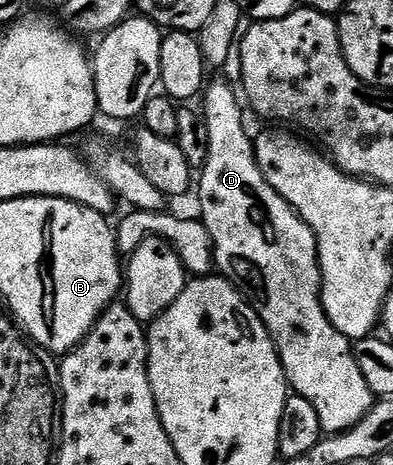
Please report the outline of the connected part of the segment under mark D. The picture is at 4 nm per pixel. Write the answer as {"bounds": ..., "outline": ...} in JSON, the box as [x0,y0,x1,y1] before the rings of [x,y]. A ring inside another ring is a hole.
{"bounds":[196,81,376,434],"outline":[[[218,81],[207,84],[204,89],[204,98],[206,97],[206,109],[204,108],[204,116],[206,126],[208,127],[208,157],[206,162],[200,166],[202,178],[197,178],[196,193],[198,189],[198,205],[202,208],[200,219],[206,225],[208,235],[214,244],[214,264],[217,272],[221,276],[227,278],[231,285],[250,302],[250,305],[257,311],[258,318],[264,323],[264,327],[270,333],[270,338],[274,341],[274,349],[278,353],[278,357],[282,360],[282,366],[286,372],[286,384],[297,396],[308,399],[308,403],[312,403],[312,407],[316,407],[316,415],[320,419],[320,427],[323,434],[343,433],[348,431],[348,427],[356,427],[356,423],[360,423],[360,419],[364,419],[364,415],[368,415],[368,411],[373,407],[376,400],[374,392],[368,387],[368,383],[364,383],[364,375],[360,375],[360,367],[356,367],[356,359],[354,358],[354,346],[352,342],[340,331],[336,331],[336,327],[332,327],[332,323],[328,319],[328,315],[322,306],[322,272],[320,271],[320,263],[318,262],[318,244],[314,238],[314,232],[305,225],[298,217],[298,213],[286,202],[280,194],[270,186],[268,179],[264,179],[264,175],[260,171],[260,163],[256,159],[256,151],[254,150],[254,141],[252,137],[246,134],[246,125],[242,122],[242,113],[238,110],[239,94],[230,85]]]}

